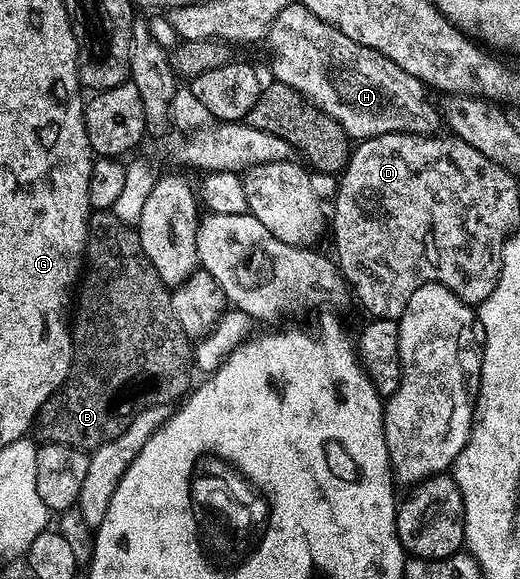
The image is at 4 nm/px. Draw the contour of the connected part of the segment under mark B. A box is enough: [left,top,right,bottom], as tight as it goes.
[33,212,193,452]

